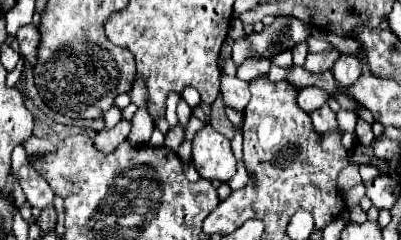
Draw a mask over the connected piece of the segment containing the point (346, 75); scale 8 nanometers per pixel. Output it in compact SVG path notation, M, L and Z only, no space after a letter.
M361 52L361 58L351 56L351 54L343 54L337 64L333 66L333 76L337 78L339 86L353 86L353 82L357 82L357 78L361 76L365 68L365 54Z

